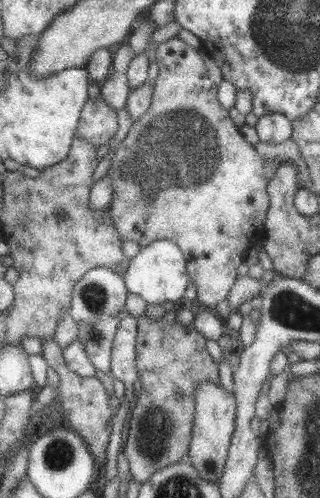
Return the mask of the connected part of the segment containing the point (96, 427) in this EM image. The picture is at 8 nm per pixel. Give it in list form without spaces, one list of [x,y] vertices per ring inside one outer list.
[[[44,339],[42,341],[44,348],[44,356],[48,360],[49,365],[59,374],[61,382],[60,401],[61,406],[65,410],[65,414],[70,420],[71,427],[77,433],[80,433],[85,441],[93,450],[94,456],[98,460],[107,462],[108,446],[110,446],[110,438],[112,438],[112,424],[114,424],[114,408],[110,406],[110,392],[102,379],[96,377],[85,377],[78,374],[68,363],[65,357],[65,350],[55,339]]]

